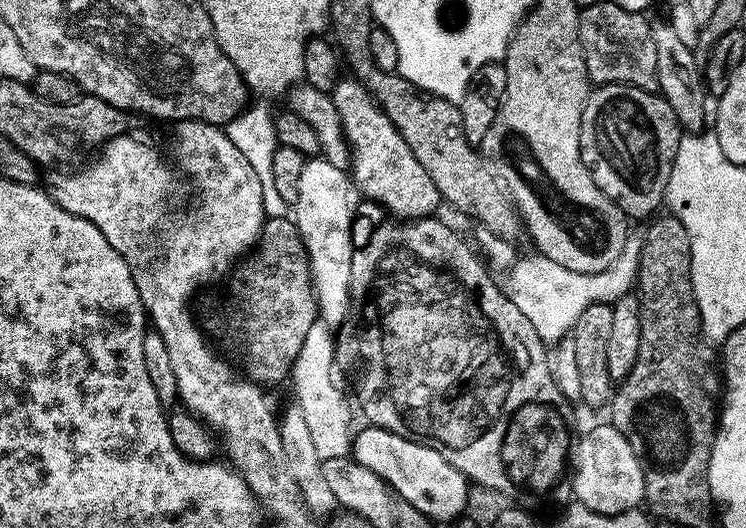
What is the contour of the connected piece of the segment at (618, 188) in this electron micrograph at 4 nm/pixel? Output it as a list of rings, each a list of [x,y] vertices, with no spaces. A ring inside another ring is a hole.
[[[602,84],[589,91],[588,101],[582,110],[582,162],[586,162],[598,190],[602,190],[606,198],[613,200],[625,216],[651,217],[657,211],[655,208],[665,203],[664,191],[668,185],[670,170],[674,166],[681,135],[680,123],[663,96],[635,88],[633,84]]]

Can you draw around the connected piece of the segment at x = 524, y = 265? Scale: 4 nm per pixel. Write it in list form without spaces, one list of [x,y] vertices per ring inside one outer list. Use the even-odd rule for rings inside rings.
[[[631,233],[618,258],[609,266],[594,274],[582,274],[580,271],[568,270],[537,252],[517,257],[509,268],[502,287],[505,294],[525,314],[542,338],[546,346],[556,346],[561,339],[567,337],[578,317],[592,304],[609,304],[622,296],[629,295],[639,279],[643,237],[639,233]]]

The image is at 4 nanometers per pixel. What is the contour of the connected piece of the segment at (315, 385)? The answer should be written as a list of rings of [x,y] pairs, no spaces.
[[[317,322],[310,326],[310,334],[306,334],[306,342],[302,342],[302,350],[290,373],[290,385],[292,384],[292,392],[296,395],[293,396],[294,403],[306,414],[311,440],[323,461],[349,455],[354,439],[352,412],[348,409],[348,400],[332,377],[332,360],[336,359],[333,329],[323,322]]]

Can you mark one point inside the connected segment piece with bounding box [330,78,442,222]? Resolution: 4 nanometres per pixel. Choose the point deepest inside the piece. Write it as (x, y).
(381, 167)

